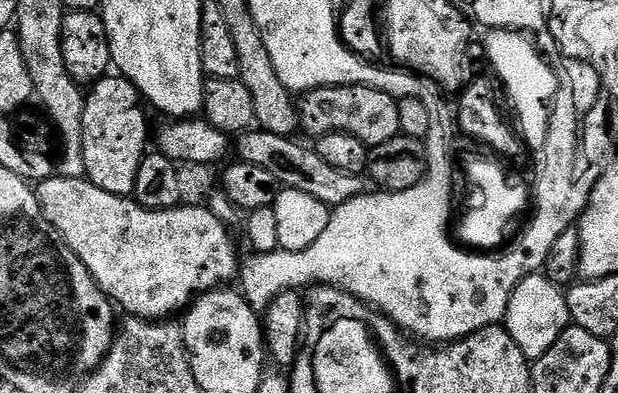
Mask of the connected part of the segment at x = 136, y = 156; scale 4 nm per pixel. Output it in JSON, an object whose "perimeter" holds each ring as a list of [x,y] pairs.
{"perimeter":[[[107,75],[97,81],[86,93],[84,107],[84,127],[82,128],[81,168],[86,168],[85,176],[96,187],[108,191],[117,197],[130,197],[136,187],[136,171],[148,152],[146,146],[146,113],[142,95],[136,86],[121,75]]]}

